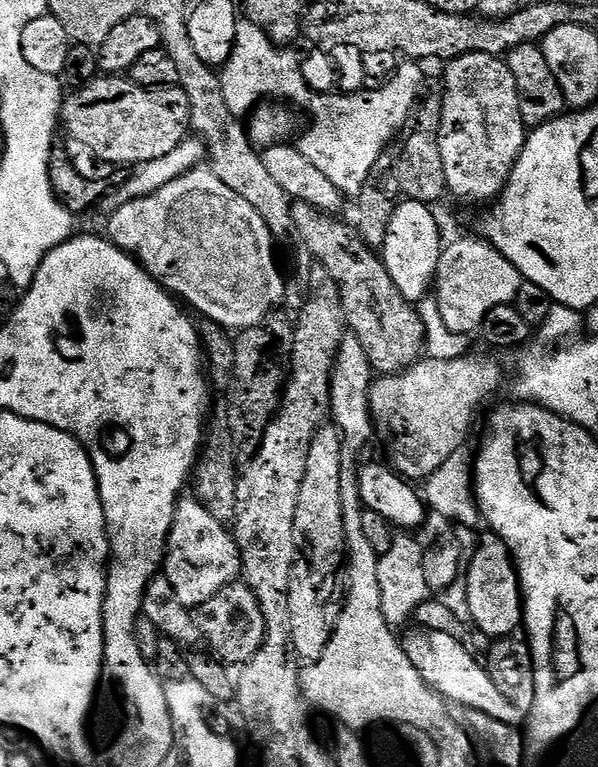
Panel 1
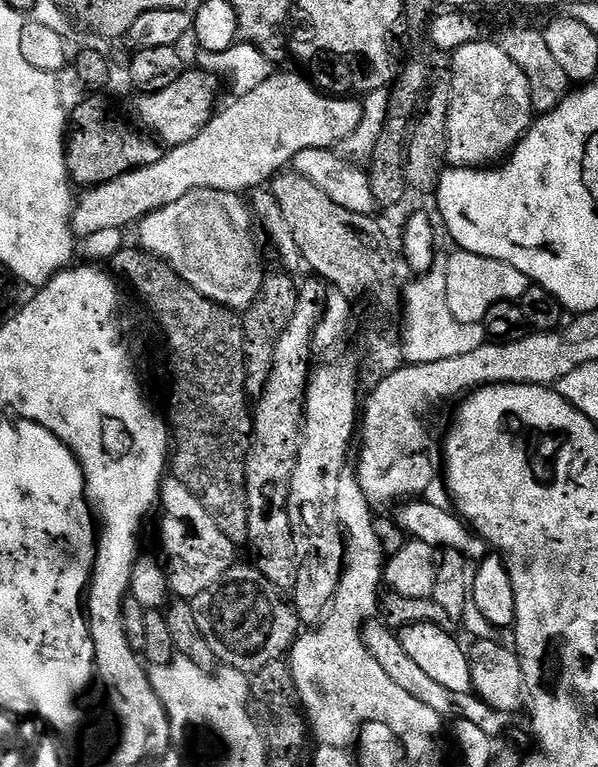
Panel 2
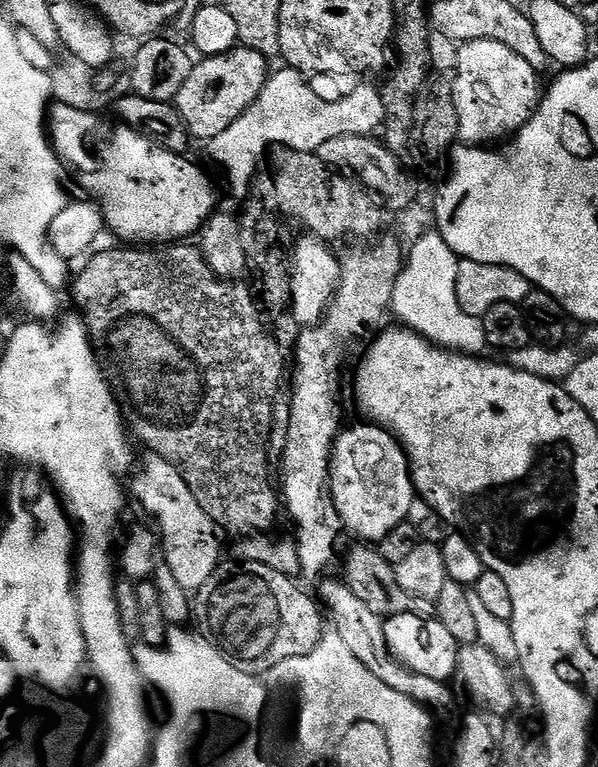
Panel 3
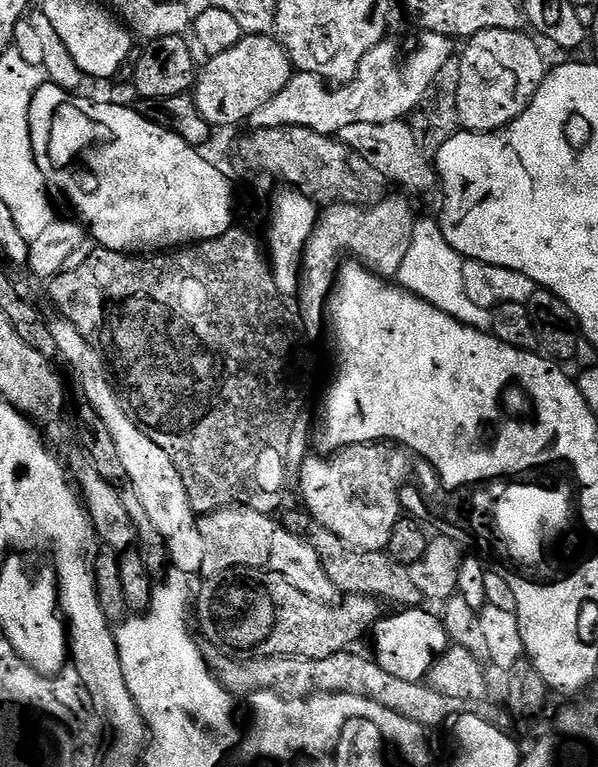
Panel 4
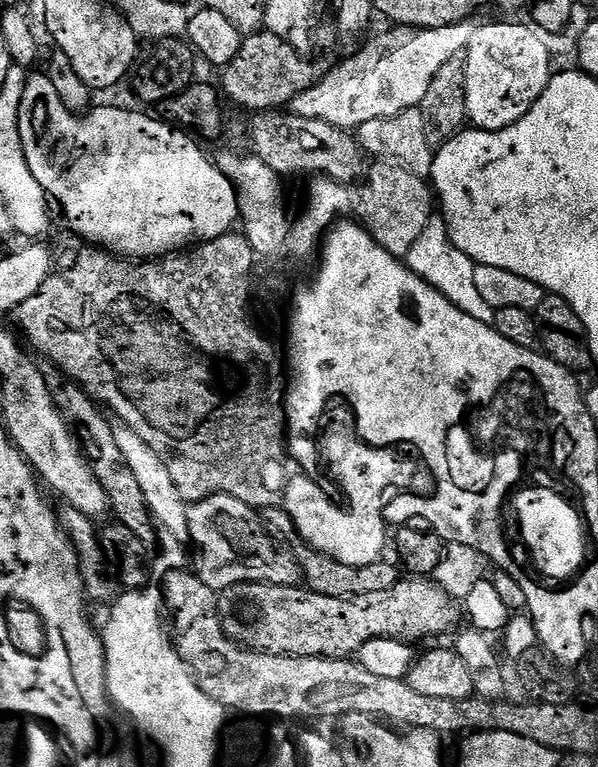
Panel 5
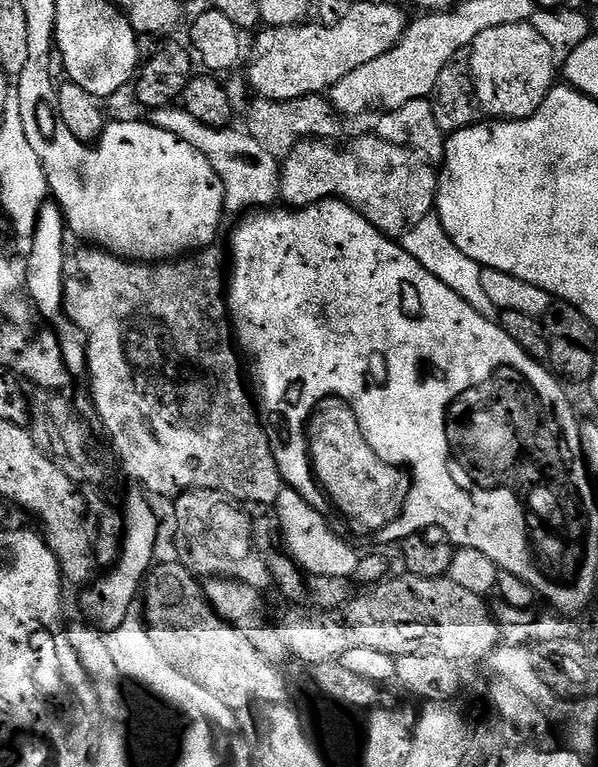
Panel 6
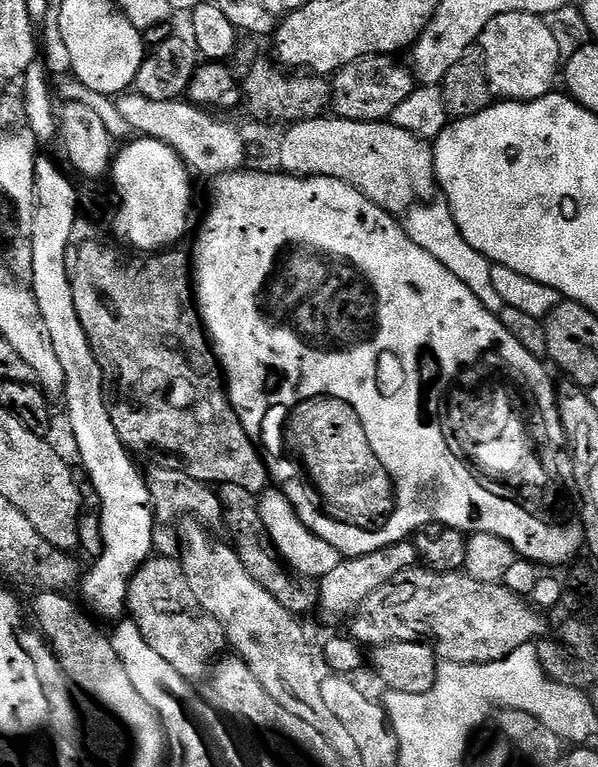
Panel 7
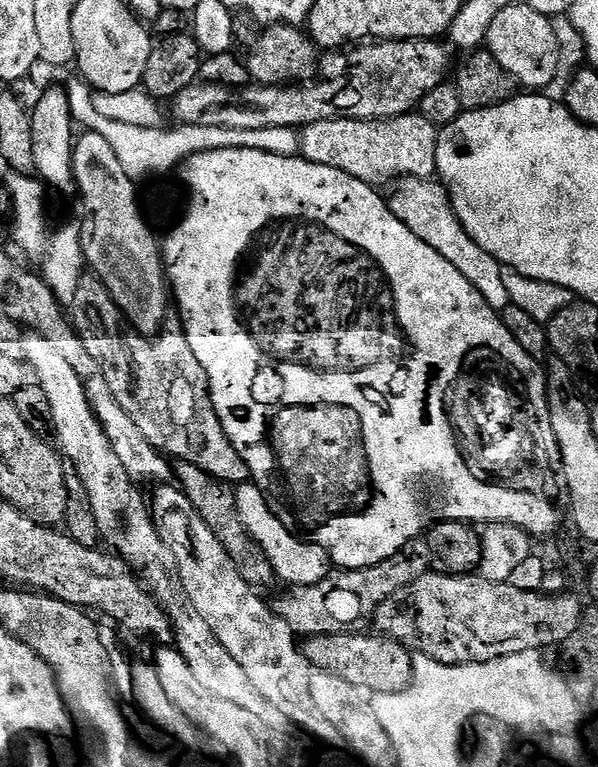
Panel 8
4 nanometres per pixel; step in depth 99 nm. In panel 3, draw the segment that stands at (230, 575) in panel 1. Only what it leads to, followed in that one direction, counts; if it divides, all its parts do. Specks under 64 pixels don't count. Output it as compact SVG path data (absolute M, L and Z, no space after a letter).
M155 454L145 455L144 465L135 473L136 500L156 519L159 539L162 541L162 557L179 585L187 590L199 590L216 569L221 567L220 540L216 537L217 525L198 506L198 498L190 490L184 475L170 462Z

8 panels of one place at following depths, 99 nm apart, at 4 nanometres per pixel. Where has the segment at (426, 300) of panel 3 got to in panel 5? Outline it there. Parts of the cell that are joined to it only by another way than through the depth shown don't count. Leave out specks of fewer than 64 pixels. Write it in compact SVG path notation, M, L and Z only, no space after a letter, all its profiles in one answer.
M433 214L430 222L426 222L426 230L422 230L418 242L410 246L406 263L410 271L418 274L418 278L430 282L434 290L450 298L450 302L454 302L458 310L470 314L470 318L478 318L478 322L495 325L496 309L490 306L490 302L482 299L482 294L478 294L474 283L474 270L477 263L462 250L458 250L458 246L454 246L448 233L448 223L444 221L443 215Z

